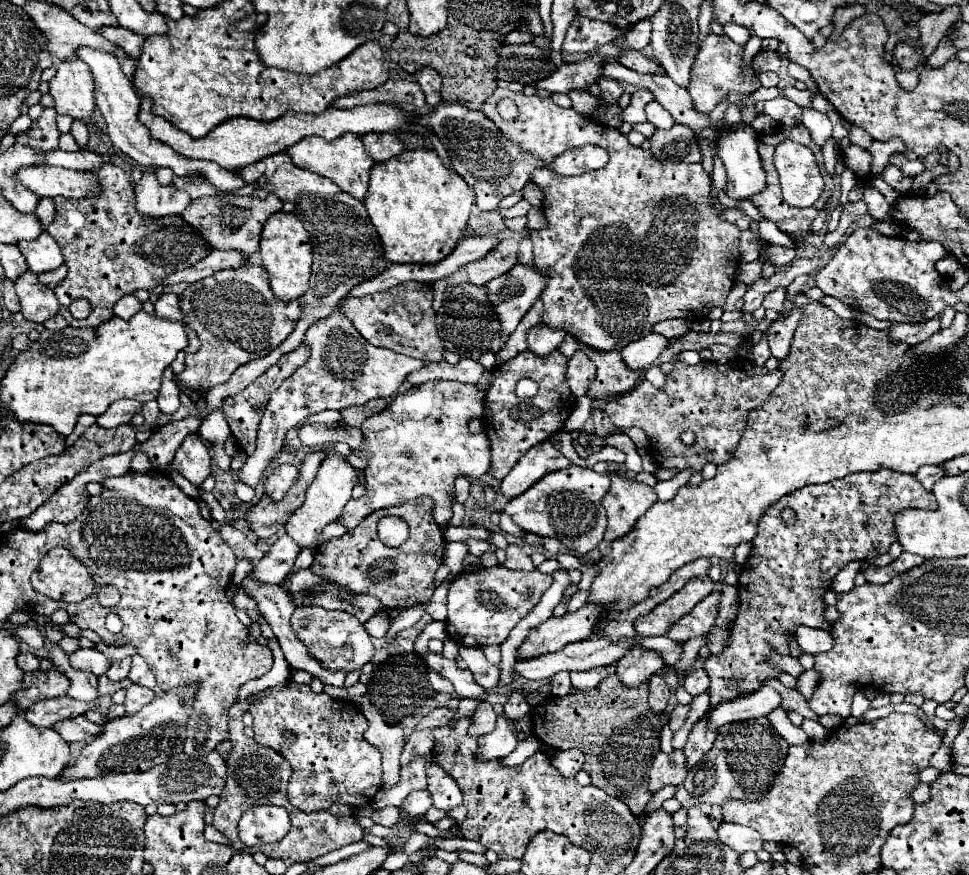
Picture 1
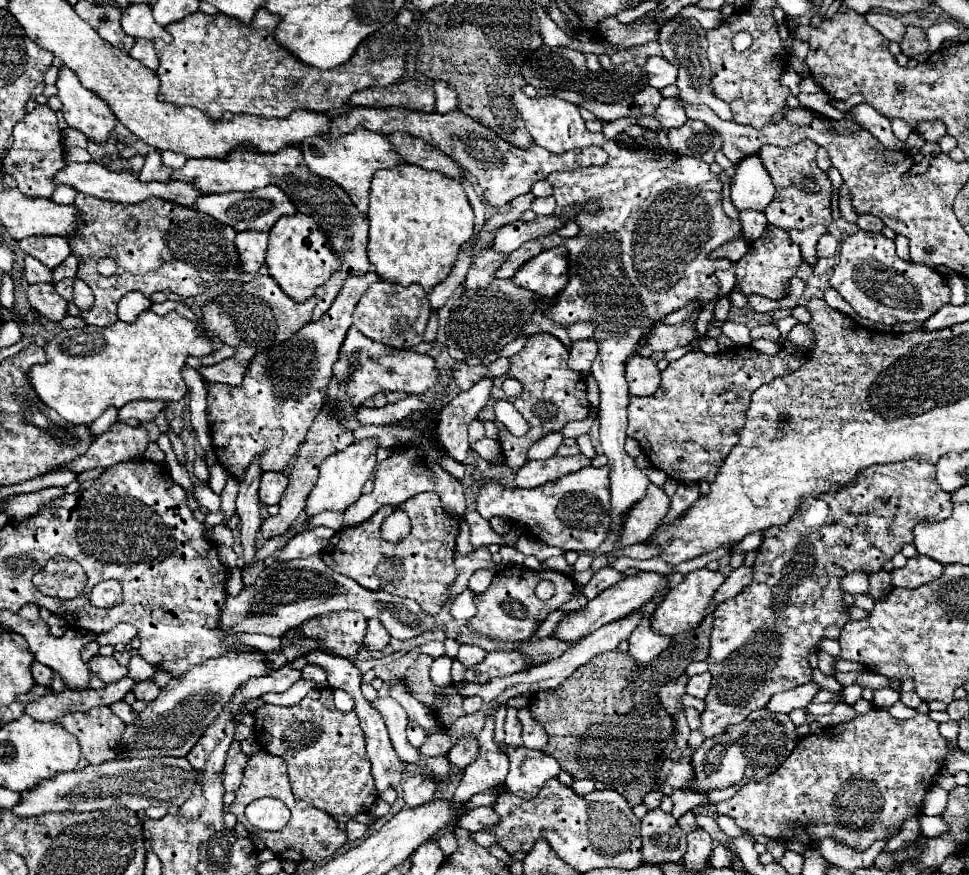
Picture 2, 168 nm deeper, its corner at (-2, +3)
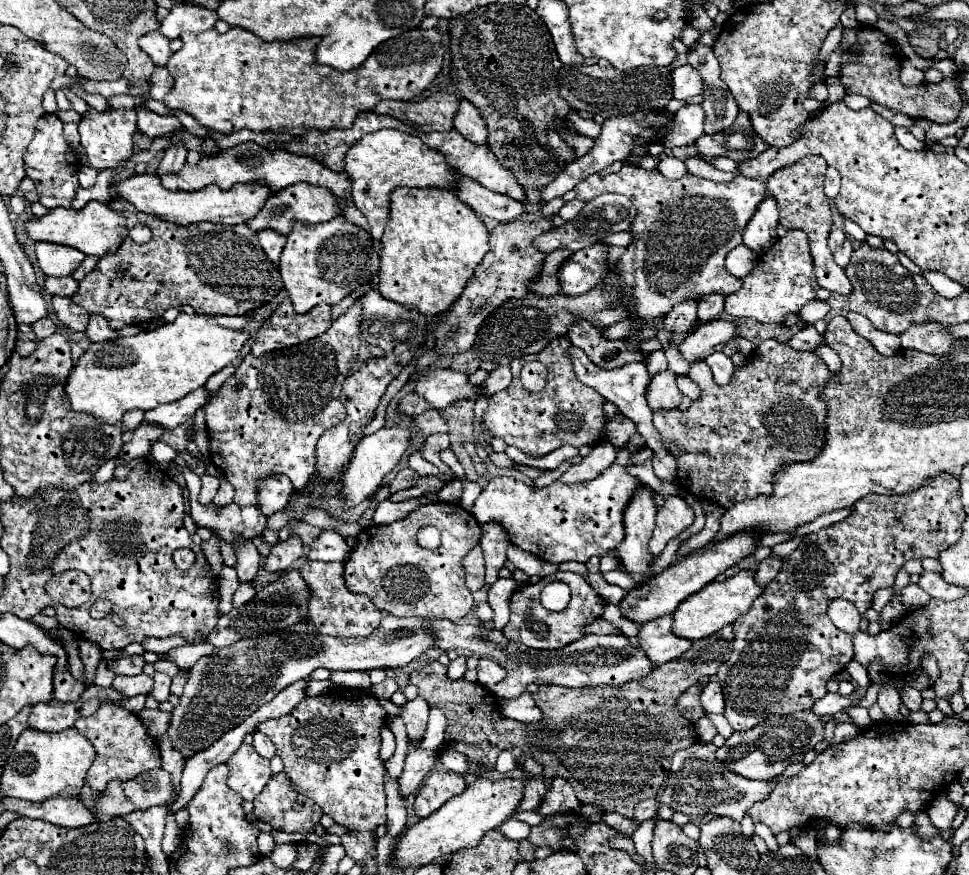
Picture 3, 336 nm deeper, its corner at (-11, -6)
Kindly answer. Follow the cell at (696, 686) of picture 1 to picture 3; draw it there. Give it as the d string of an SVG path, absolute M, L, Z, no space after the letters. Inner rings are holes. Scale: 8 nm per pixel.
M708 683L702 691L702 707L706 713L724 713L724 697L718 683Z

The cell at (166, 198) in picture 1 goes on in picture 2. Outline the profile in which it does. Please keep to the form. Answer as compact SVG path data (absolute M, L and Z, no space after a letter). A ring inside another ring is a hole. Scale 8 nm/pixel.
M155 150L155 152L151 152L151 154L147 156L145 166L143 166L141 172L139 172L139 180L143 180L143 182L169 180L169 178L171 178L171 172L173 172L171 168L163 166L163 162L161 162L161 152Z

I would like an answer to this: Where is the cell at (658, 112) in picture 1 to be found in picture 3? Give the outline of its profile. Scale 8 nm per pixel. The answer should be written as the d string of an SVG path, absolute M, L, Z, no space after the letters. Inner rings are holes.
M684 105L672 115L672 129L666 133L662 145L672 149L676 145L690 145L704 135L704 111L700 105Z

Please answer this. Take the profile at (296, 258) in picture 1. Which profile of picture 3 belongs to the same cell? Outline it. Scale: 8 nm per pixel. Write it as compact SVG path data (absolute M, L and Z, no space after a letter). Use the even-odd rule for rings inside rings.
M342 217L332 219L332 221L324 221L324 223L316 223L316 225L296 223L288 235L286 247L284 247L282 257L280 257L280 275L282 275L284 287L294 303L296 313L308 313L318 303L328 303L328 305L338 303L342 297L352 293L358 285L376 279L378 269L380 269L378 243L372 243L368 233L364 233L362 229L358 229L352 223L346 223Z

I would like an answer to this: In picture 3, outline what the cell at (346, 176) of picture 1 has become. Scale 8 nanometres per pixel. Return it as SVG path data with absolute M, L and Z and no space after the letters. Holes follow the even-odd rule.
M380 129L364 135L346 153L342 169L352 185L352 199L370 223L370 235L380 239L388 221L388 195L396 187L452 187L456 171L444 163L444 157L426 147L418 137L402 133L398 129Z

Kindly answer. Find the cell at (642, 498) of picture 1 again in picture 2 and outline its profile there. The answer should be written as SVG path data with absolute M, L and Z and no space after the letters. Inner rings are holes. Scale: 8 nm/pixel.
M651 484L647 496L639 504L635 504L635 508L631 508L631 512L627 514L617 548L641 544L643 540L647 540L659 528L661 520L667 516L669 504L669 496L659 486Z

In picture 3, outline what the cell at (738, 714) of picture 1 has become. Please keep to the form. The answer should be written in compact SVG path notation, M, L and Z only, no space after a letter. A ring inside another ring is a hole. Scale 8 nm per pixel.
M858 687L852 695L848 695L848 697L842 697L842 695L838 695L838 693L826 693L822 699L818 699L818 701L810 707L810 711L816 713L818 717L838 713L838 711L842 711L844 707L852 707L852 705L856 705L858 699L864 697L864 693L866 693L866 691L860 689L860 687Z

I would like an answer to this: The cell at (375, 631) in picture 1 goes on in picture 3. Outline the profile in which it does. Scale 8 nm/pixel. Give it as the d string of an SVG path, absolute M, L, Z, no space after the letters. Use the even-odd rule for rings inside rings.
M386 613L370 637L328 637L320 635L312 623L296 623L280 633L250 637L236 645L216 649L214 655L198 659L190 669L184 693L170 715L170 743L188 759L192 753L208 749L208 745L250 717L260 705L292 685L292 681L308 677L318 667L330 671L394 669L408 665L430 647L432 637L420 617L400 619Z

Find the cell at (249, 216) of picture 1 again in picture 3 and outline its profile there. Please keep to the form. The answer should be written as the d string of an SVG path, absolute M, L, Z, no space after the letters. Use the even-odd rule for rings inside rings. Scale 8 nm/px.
M292 185L288 189L274 193L272 197L268 197L268 201L264 203L264 209L260 209L260 213L256 213L256 217L252 217L252 221L246 221L246 225L252 231L272 229L282 235L288 235L296 221L322 223L322 221L334 219L338 213L340 213L340 207L336 203L336 197L332 197L332 193L328 189L314 187L314 185Z

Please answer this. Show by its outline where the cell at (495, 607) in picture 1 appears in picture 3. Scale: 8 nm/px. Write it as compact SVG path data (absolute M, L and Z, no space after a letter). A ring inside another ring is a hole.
M558 571L554 575L542 577L534 585L532 583L520 585L514 591L514 595L510 597L510 621L502 629L502 633L506 635L506 639L518 641L518 643L522 643L526 647L532 647L532 649L560 649L560 647L584 637L582 627L586 623L592 623L594 619L602 617L602 607L604 605L606 605L604 599L586 583L586 579L582 575ZM550 581L564 581L564 583L568 583L568 587L572 591L572 599L570 599L570 603L568 603L568 607L564 611L558 611L558 613L556 611L548 611L540 603L540 591Z

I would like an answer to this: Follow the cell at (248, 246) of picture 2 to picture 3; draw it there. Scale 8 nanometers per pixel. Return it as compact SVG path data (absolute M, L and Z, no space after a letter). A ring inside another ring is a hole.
M266 229L266 231L260 231L258 233L258 243L260 247L264 249L264 253L268 255L268 259L278 267L278 261L280 261L280 253L284 249L284 243L286 243L286 237L272 231L272 229Z

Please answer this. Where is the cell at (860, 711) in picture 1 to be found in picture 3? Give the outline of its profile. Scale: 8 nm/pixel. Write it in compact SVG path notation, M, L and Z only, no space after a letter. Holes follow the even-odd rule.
M850 661L846 665L846 671L852 675L852 681L858 685L858 687L864 687L864 691L870 687L870 677L868 677L868 671L858 663L858 661Z

